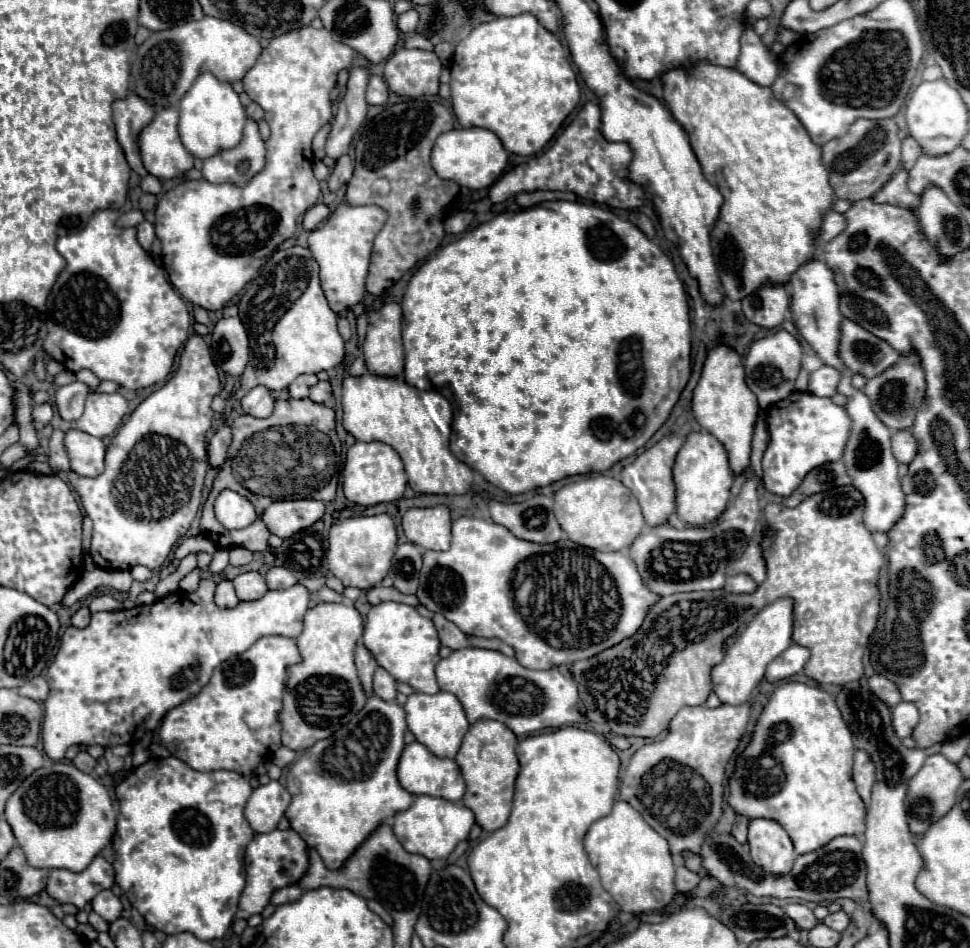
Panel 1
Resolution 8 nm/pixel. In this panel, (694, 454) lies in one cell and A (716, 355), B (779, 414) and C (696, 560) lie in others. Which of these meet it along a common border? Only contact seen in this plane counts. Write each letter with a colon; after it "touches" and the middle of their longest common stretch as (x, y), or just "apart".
A: touches (722, 446)
B: apart
C: touches (717, 518)

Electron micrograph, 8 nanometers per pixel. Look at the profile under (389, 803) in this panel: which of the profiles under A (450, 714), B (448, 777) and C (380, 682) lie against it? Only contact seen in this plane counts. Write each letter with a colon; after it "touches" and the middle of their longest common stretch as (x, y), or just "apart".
A: touches (405, 717)
B: touches (396, 774)
C: touches (382, 698)

